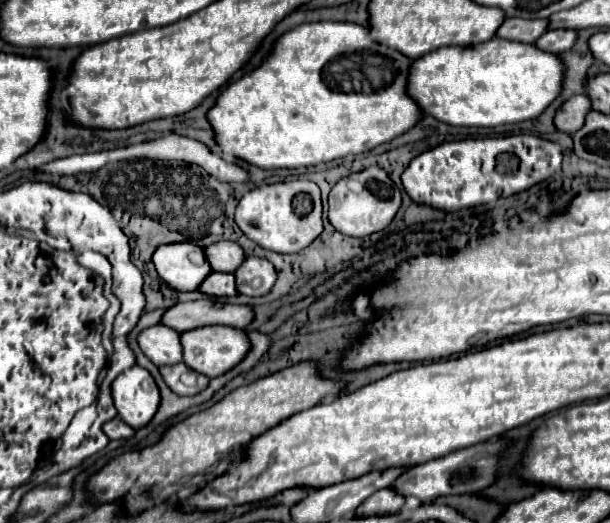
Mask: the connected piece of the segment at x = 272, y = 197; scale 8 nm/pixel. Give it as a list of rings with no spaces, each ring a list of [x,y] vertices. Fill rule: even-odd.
[[[289,181],[277,185],[263,185],[247,195],[237,205],[235,223],[239,229],[263,249],[281,254],[299,253],[311,245],[323,231],[321,191],[313,181]]]

